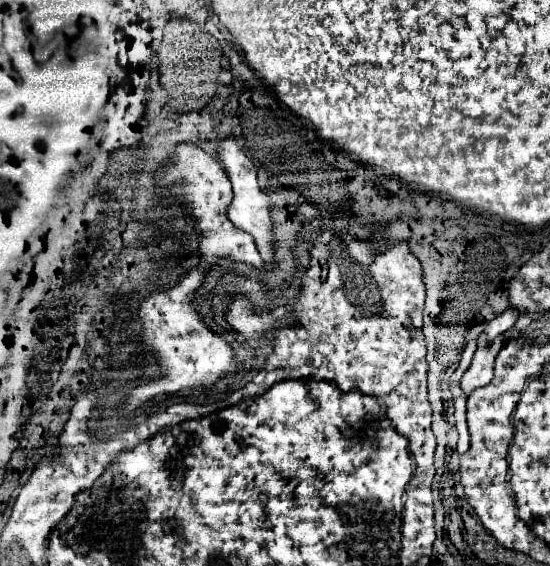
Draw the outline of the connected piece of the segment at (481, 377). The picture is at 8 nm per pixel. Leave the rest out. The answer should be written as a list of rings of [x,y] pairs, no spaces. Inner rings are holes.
[[[485,333],[479,337],[479,347],[475,351],[475,357],[471,361],[471,367],[465,371],[461,379],[461,389],[465,395],[471,395],[477,387],[485,387],[493,379],[493,365],[499,349],[503,347],[503,335],[497,337],[491,345],[485,343]]]

